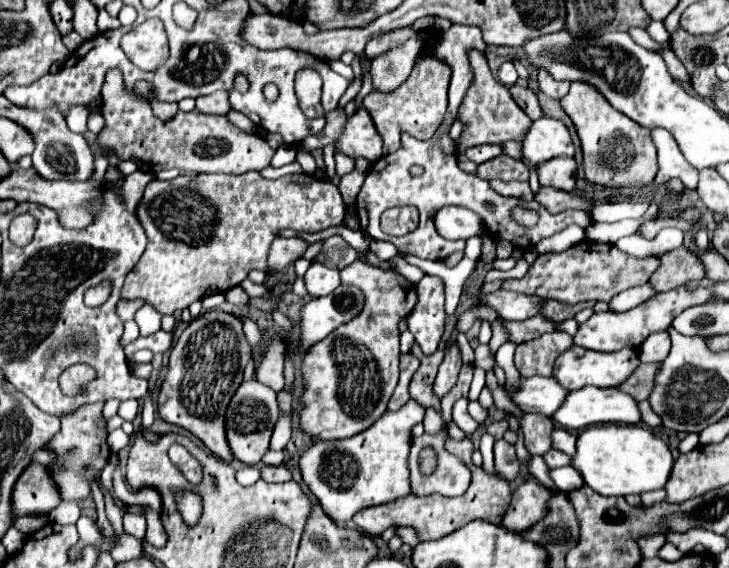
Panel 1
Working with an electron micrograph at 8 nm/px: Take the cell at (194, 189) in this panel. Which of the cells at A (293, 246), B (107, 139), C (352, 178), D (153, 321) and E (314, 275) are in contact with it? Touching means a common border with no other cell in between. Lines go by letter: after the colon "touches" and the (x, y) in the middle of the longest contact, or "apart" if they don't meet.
A: touches (266, 256)
B: touches (219, 173)
C: touches (341, 196)
D: touches (155, 308)
E: apart

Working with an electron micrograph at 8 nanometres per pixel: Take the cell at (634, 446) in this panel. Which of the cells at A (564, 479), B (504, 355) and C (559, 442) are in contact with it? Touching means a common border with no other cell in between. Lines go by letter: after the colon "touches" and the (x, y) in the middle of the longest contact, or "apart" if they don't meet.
A: touches (578, 473)
B: apart
C: touches (575, 444)

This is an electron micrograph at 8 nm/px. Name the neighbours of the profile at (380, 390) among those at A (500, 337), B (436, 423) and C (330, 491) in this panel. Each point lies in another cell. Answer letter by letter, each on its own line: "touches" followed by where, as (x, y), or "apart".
A: apart
B: apart
C: touches (354, 434)

